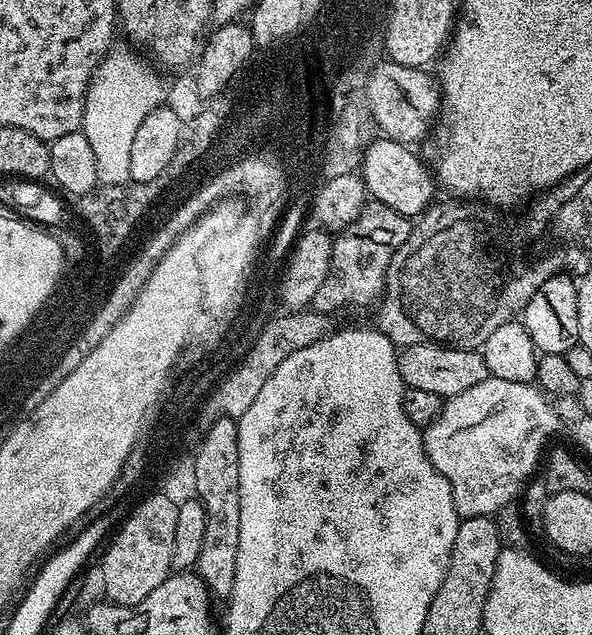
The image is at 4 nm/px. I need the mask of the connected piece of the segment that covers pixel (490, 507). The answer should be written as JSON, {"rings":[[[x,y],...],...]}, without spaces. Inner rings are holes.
{"rings":[[[488,375],[481,383],[477,383],[477,387],[469,387],[469,391],[461,391],[461,395],[448,397],[442,402],[440,413],[422,430],[423,446],[429,455],[429,463],[433,463],[433,467],[437,467],[437,471],[441,471],[441,475],[445,475],[445,479],[449,479],[449,487],[453,487],[453,503],[457,507],[460,518],[491,517],[498,513],[501,507],[510,505],[516,500],[515,496],[518,495],[519,488],[526,483],[527,476],[535,469],[535,464],[538,461],[540,464],[541,458],[544,456],[543,444],[546,443],[547,437],[553,436],[555,429],[558,430],[559,428],[559,414],[555,412],[554,404],[534,384],[517,383],[509,379]]]}

